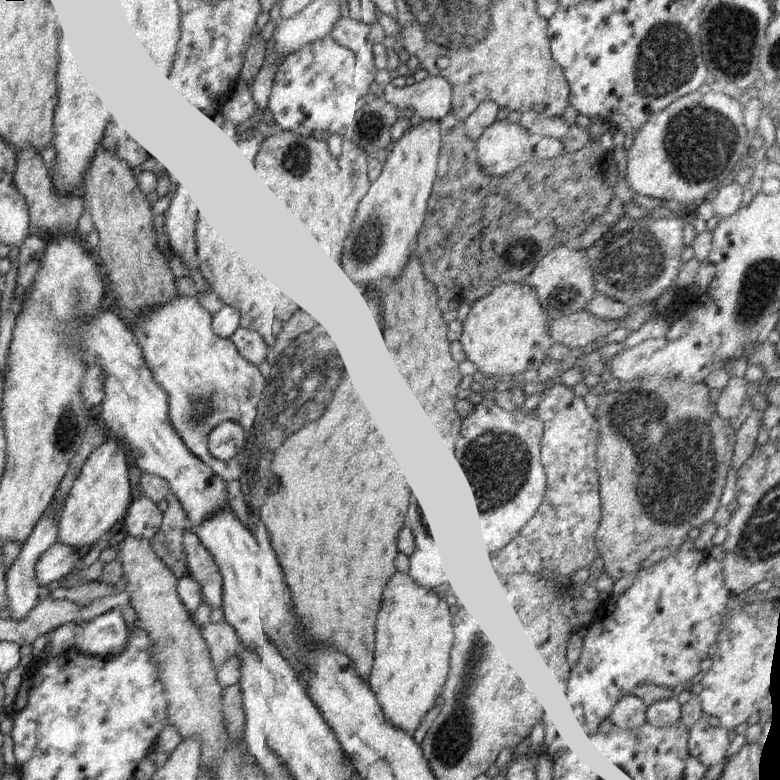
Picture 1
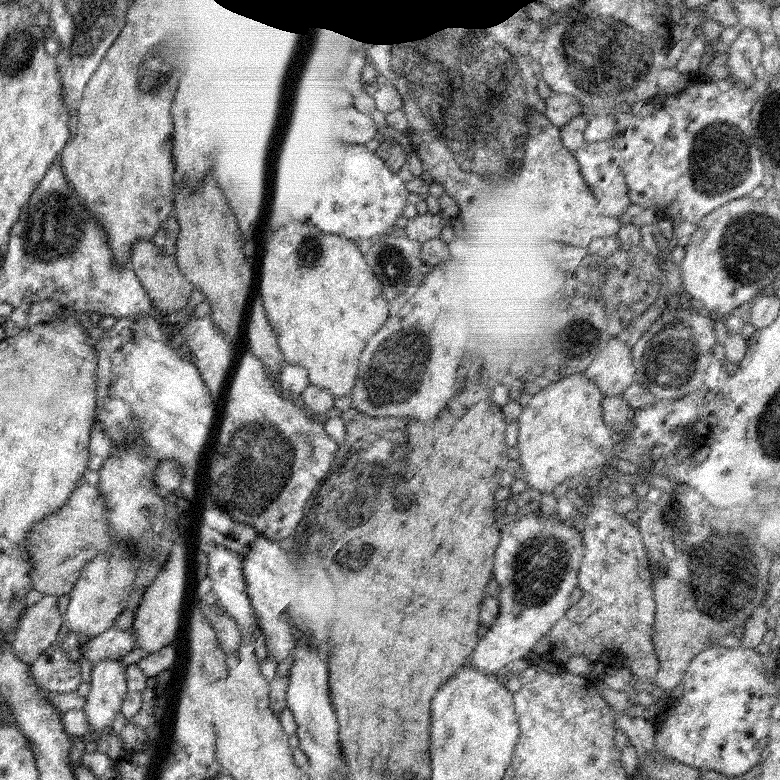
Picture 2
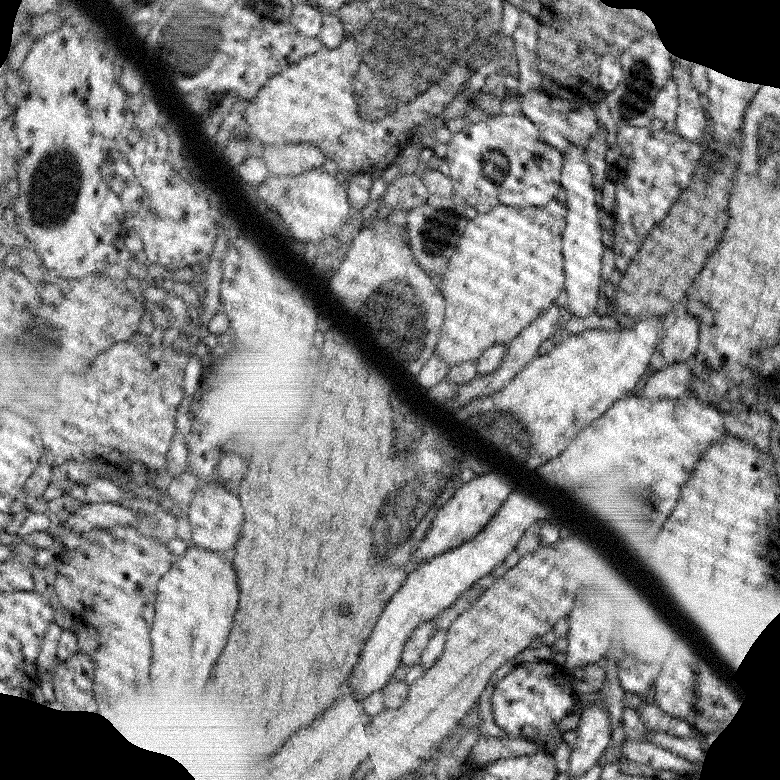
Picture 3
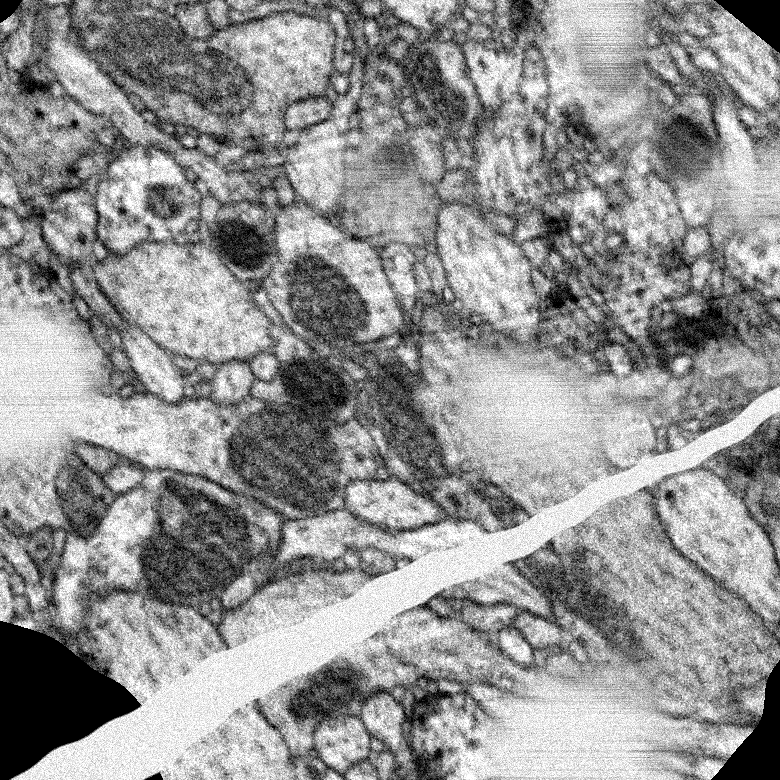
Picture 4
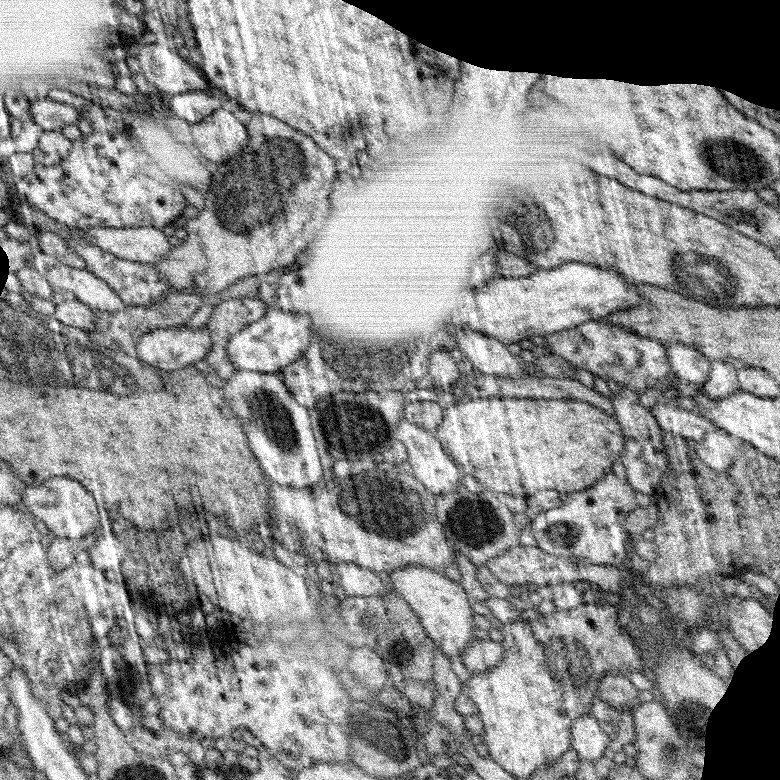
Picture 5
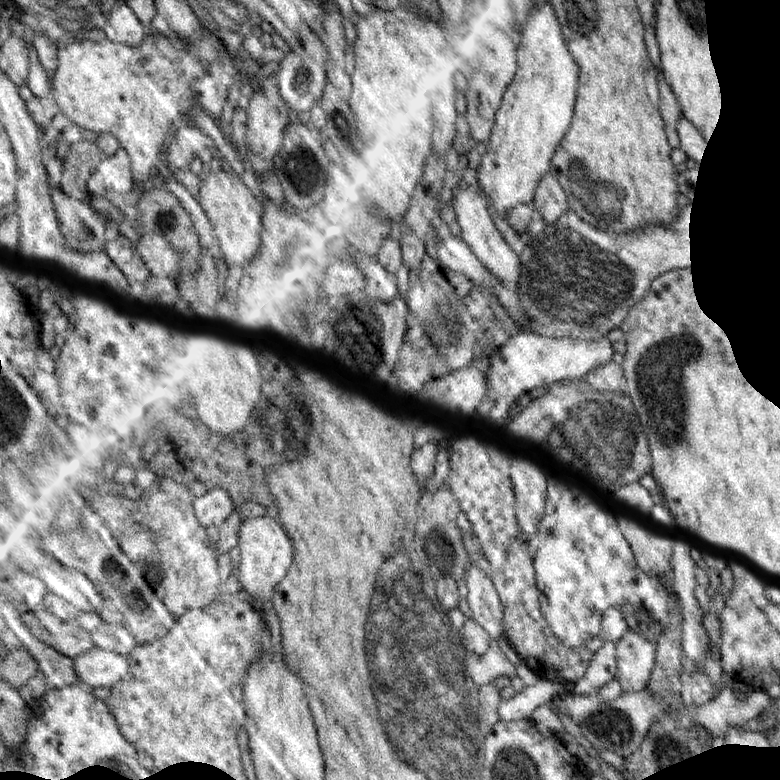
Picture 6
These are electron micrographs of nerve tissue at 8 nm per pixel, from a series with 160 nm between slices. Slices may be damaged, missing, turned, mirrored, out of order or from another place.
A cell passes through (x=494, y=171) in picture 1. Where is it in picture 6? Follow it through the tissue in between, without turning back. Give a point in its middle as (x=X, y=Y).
(x=236, y=216)

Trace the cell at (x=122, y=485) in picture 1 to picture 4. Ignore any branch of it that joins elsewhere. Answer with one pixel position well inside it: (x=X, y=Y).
(x=382, y=715)

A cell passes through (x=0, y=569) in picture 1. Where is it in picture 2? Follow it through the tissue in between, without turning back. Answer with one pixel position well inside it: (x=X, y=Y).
(x=53, y=671)

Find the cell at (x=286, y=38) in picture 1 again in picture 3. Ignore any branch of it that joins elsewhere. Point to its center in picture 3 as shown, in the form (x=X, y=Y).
(x=582, y=251)

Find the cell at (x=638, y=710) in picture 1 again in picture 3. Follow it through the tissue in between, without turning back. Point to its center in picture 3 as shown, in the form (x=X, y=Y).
(x=11, y=577)

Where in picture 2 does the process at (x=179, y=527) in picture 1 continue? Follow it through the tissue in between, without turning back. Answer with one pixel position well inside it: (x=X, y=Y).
(x=229, y=636)

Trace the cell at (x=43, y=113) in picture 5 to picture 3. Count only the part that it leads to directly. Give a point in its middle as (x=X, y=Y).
(x=594, y=728)

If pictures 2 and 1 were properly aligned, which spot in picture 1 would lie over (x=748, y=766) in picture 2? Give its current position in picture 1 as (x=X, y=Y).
(x=690, y=674)

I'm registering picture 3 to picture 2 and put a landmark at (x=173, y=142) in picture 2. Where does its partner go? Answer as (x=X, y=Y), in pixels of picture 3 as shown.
(x=728, y=196)

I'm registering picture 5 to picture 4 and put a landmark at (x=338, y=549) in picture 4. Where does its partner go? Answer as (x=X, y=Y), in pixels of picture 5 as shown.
(x=280, y=286)

